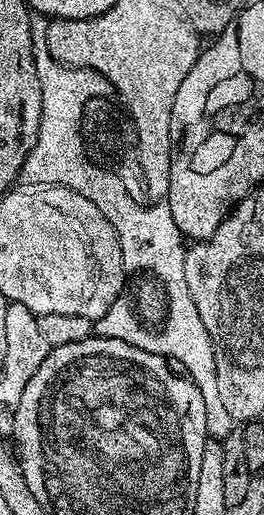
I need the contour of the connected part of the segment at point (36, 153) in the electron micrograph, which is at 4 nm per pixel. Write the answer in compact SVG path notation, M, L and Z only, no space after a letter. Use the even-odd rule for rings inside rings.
M33 16L30 17L29 23L31 26L37 26L37 40L33 43L33 60L41 58L41 62L35 62L41 85L41 119L39 136L23 164L19 175L20 181L26 186L31 184L63 186L68 190L79 192L79 196L87 196L87 200L91 200L91 204L95 204L95 208L99 208L99 212L103 212L103 216L107 216L107 220L115 228L123 254L130 254L137 262L137 266L149 266L149 270L157 270L157 274L165 278L165 286L169 286L169 295L173 298L173 318L169 318L169 326L165 326L162 334L148 334L134 330L121 310L113 310L109 318L96 319L93 324L93 334L99 338L131 342L147 352L160 354L162 358L176 363L199 388L199 392L203 392L210 439L223 440L234 430L235 423L219 396L213 341L207 328L203 328L203 320L199 317L199 308L195 308L195 300L191 300L191 288L187 288L186 239L179 232L179 228L175 228L175 220L171 220L171 208L168 204L159 201L151 206L134 205L134 201L125 197L124 188L115 184L113 177L102 173L101 170L94 170L93 166L84 160L81 143L78 142L78 114L86 95L95 96L95 92L103 92L105 88L102 78L97 77L97 74L61 70L60 66L51 60L47 38L41 38L41 26L49 26L50 19L44 16Z

